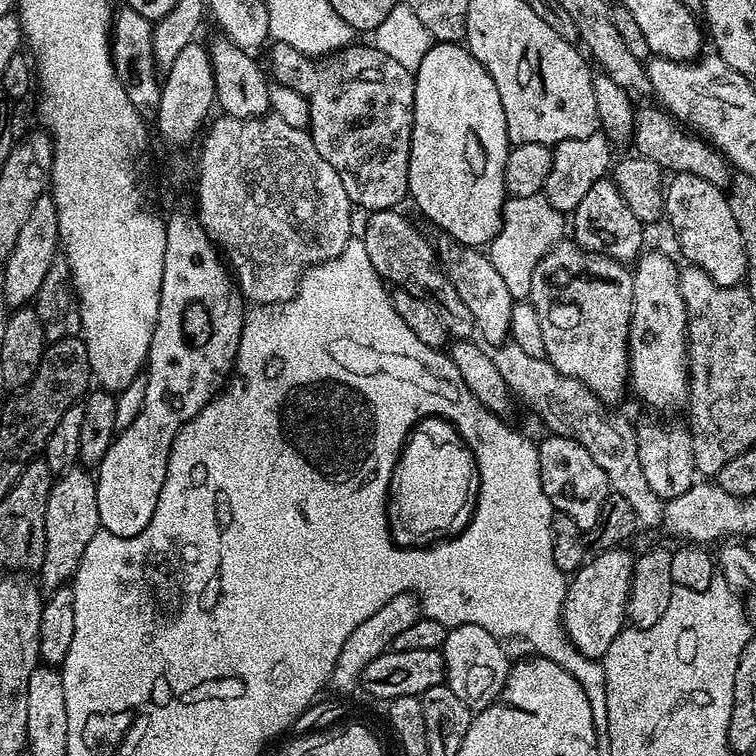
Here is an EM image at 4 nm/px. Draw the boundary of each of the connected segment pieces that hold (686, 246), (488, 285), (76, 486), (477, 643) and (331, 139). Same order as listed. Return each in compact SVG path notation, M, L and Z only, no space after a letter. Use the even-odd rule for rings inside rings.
M685 172L675 173L667 181L664 193L666 220L676 231L680 252L689 265L706 270L710 278L723 288L735 288L746 277L746 250L742 246L742 230L730 214L730 202L725 189Z
M440 234L437 237L434 240L436 259L448 275L448 281L454 286L454 290L458 290L458 298L466 302L475 335L488 346L505 343L510 336L510 314L514 301L504 279L500 277L498 270L494 270L494 262L490 262L488 255L481 249L458 242L453 236Z
M77 466L59 473L52 481L52 489L46 502L46 554L42 558L42 566L38 569L39 587L44 590L65 587L75 576L78 562L82 562L82 554L86 554L86 546L90 546L90 538L94 538L94 534L98 531L101 531L101 527L93 473L84 466Z
M463 624L457 628L448 629L448 637L444 639L444 678L450 690L466 702L473 713L481 712L490 707L504 688L508 680L510 659L504 653L501 641L490 630L473 624Z
M351 44L341 48L335 55L321 57L311 64L316 80L297 79L296 93L303 96L306 101L306 124L318 154L334 166L338 178L342 178L342 186L346 186L346 194L352 199L357 209L364 208L368 212L381 212L387 208L395 209L400 206L408 196L408 150L412 137L412 102L414 100L413 73L401 70L391 62L385 61L387 56L384 51L375 45L358 46ZM336 59L342 60L369 60L360 72L352 76L340 76L332 80L332 67Z

